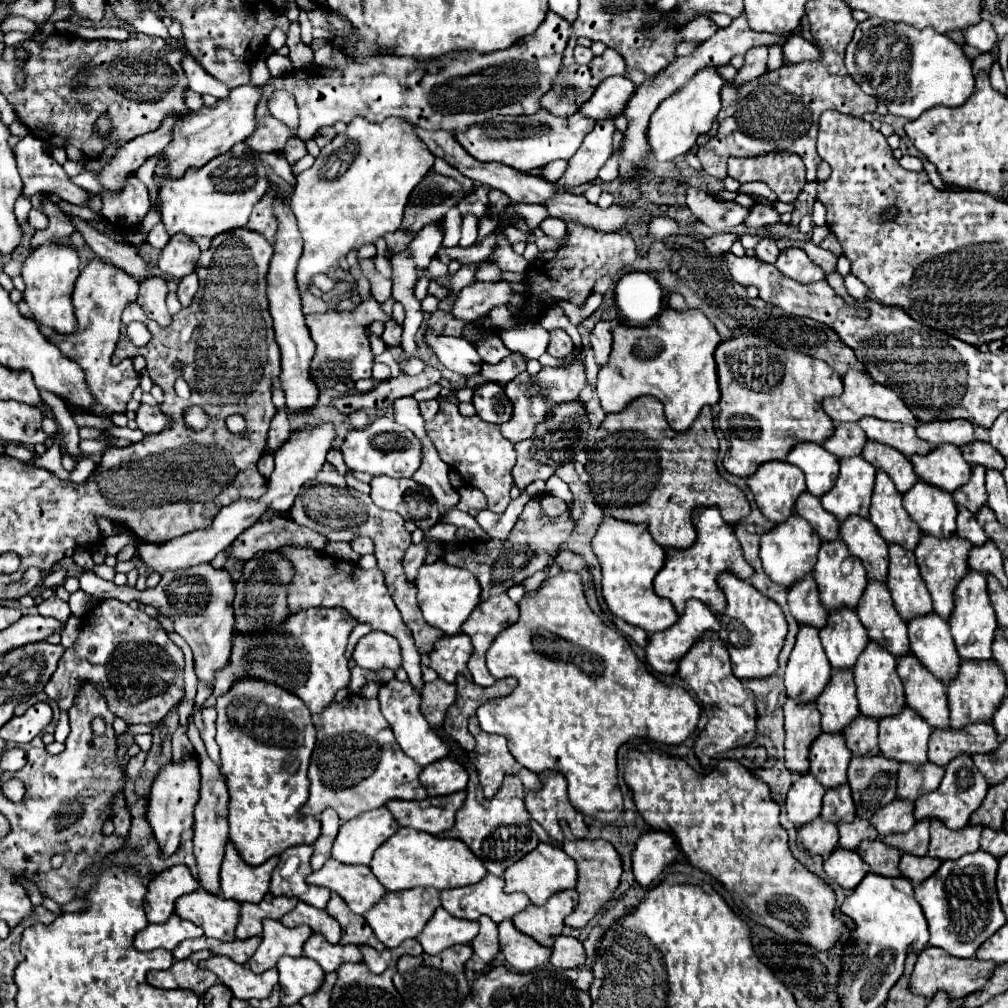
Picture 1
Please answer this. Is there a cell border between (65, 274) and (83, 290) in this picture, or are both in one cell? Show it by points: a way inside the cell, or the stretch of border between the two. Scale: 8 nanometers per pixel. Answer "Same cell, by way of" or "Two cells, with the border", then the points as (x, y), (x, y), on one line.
Two cells, with the border (48, 330), (66, 335), (75, 332), (75, 329), (78, 327), (72, 296), (75, 281), (78, 279), (81, 271)

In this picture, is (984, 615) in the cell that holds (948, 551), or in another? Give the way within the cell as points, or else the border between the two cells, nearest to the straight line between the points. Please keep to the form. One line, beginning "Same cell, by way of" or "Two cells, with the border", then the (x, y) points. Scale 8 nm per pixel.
Two cells, with the border (948, 621), (951, 611), (954, 607), (954, 590), (956, 589), (958, 582), (966, 575), (967, 569), (969, 567)

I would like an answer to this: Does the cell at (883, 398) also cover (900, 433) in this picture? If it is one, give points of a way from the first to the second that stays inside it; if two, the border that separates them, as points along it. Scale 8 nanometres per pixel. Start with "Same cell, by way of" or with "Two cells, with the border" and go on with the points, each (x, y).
Two cells, with the border (857, 422), (864, 416), (875, 416), (875, 419), (911, 424), (915, 427)

